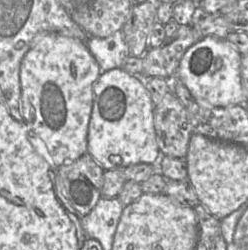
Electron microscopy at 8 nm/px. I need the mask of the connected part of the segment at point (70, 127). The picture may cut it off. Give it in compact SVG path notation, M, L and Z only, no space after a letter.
M45 32L33 41L33 46L24 56L20 66L21 113L27 127L27 137L35 151L52 167L74 161L87 153L88 126L93 107L93 86L101 69L79 39L58 33Z

